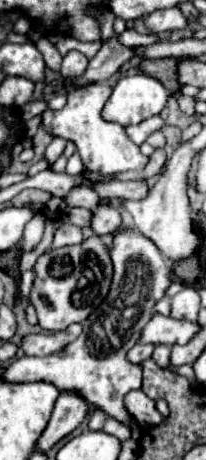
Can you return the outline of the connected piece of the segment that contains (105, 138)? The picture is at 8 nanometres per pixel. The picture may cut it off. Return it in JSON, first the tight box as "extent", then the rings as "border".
{"extent":[42,84,148,170],"border":[[[88,84],[68,94],[68,104],[62,110],[46,110],[42,114],[42,126],[48,134],[60,136],[76,144],[78,154],[88,170],[144,170],[148,158],[140,148],[126,136],[120,124],[102,118],[102,108],[110,98],[112,88],[108,84]]]}

